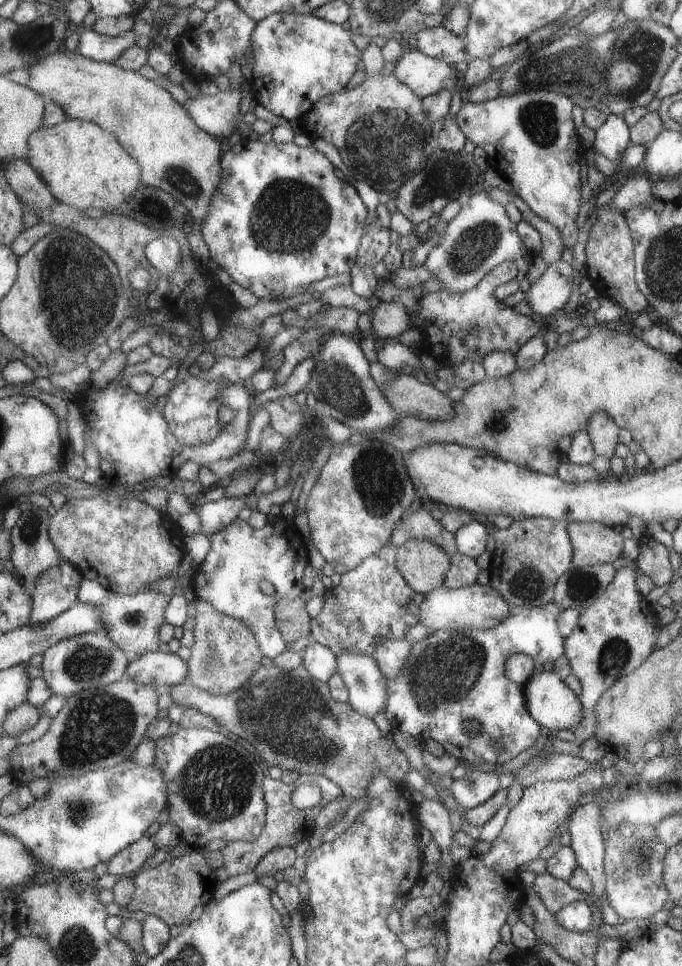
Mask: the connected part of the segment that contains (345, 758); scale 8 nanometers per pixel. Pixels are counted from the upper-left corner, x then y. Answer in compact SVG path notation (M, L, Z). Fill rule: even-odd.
M301 663L295 670L292 671L277 668L274 664L271 667L262 666L259 670L257 670L257 674L255 674L255 676L251 676L251 680L249 682L245 682L245 684L243 684L243 688L241 688L241 690L235 690L235 692L231 692L231 694L211 694L211 692L205 692L205 690L201 690L201 688L195 688L195 686L185 683L173 684L173 686L161 689L161 692L162 691L167 691L170 694L173 704L196 708L197 710L207 714L207 716L215 718L215 720L219 723L219 726L222 726L223 730L227 728L229 732L233 732L233 736L234 734L237 734L237 736L241 736L241 738L249 740L251 744L255 744L255 748L257 748L257 750L261 752L261 756L269 762L269 766L280 766L279 768L282 770L294 770L300 775L326 776L329 780L335 782L337 786L341 787L343 794L345 794L345 798L353 798L353 800L357 800L357 798L367 796L367 786L371 786L371 780L373 780L377 774L387 774L391 780L396 780L401 783L401 780L405 778L405 774L407 774L409 770L413 769L411 764L409 764L409 760L407 760L407 756L405 756L405 752L401 752L401 750L397 748L395 740L393 740L390 735L381 734L379 726L373 722L373 719L369 718L369 716L359 714L359 712L355 710L355 707L351 706L351 703L339 702L335 699L330 691L329 683L313 678L311 674L309 674L309 671L304 663Z

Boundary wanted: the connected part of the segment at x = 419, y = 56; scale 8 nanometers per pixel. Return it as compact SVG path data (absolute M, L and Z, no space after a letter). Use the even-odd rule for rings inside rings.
M419 49L408 50L396 62L393 73L399 78L399 82L409 86L422 99L441 90L451 90L453 92L451 114L455 114L454 116L457 116L464 106L461 74L442 58L433 58L423 54Z

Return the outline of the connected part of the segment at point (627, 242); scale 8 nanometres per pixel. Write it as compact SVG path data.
M609 202L605 203L604 206L596 206L594 211L597 218L595 218L594 225L590 227L584 246L585 263L583 268L585 274L599 296L614 300L625 310L628 317L632 318L647 310L648 304L644 294L637 290L635 284L634 246L627 228L625 214L611 210Z

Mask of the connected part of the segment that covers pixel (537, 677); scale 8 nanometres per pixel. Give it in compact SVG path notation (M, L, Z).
M553 671L533 672L522 689L525 690L527 714L550 732L570 732L581 720L577 695Z

